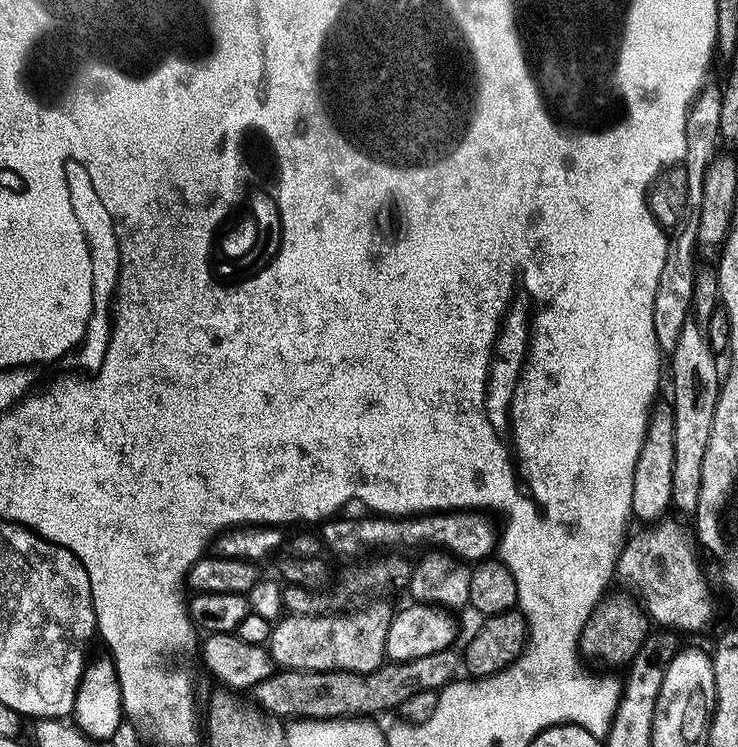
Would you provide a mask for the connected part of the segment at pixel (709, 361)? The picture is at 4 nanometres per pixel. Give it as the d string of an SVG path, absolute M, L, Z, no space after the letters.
M701 271L696 277L696 293L692 311L681 332L672 360L672 397L674 410L674 458L677 462L706 458L710 446L710 434L714 434L714 414L718 414L718 402L722 387L722 368L716 365L718 355L710 346L710 322L720 304L720 282L715 271Z

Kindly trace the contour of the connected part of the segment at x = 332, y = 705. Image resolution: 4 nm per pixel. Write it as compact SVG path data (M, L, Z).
M448 649L441 654L432 654L427 658L418 658L414 662L394 664L391 662L370 674L358 675L353 672L300 672L287 670L275 673L266 682L254 689L255 703L267 714L283 720L311 719L333 720L355 716L375 716L388 710L398 710L416 693L435 692L449 686L463 669L463 657L459 651Z

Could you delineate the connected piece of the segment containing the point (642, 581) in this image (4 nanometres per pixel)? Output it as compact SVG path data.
M671 520L663 521L657 525L645 527L631 537L624 545L624 553L616 563L615 579L625 593L631 594L637 601L642 602L649 620L653 625L664 630L681 628L684 632L704 632L712 624L712 592L708 589L708 580L704 577L704 568L700 565L701 553L698 544L687 530Z

